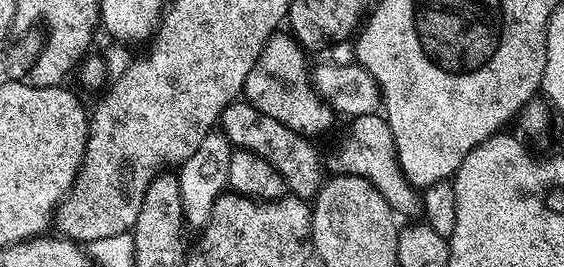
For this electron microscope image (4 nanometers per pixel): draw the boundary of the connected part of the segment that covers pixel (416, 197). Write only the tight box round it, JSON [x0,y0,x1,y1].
[323,113,420,215]

